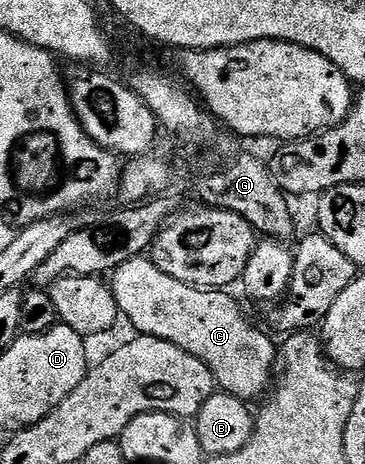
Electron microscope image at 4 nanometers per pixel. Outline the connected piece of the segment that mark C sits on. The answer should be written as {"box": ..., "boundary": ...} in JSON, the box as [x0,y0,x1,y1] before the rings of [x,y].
{"box":[110,256,278,402],"boundary":[[[147,256],[135,257],[119,265],[111,274],[110,284],[116,305],[120,308],[120,317],[128,320],[136,328],[137,334],[166,339],[174,343],[174,347],[194,355],[194,359],[202,359],[202,363],[210,367],[212,378],[223,392],[232,393],[247,402],[251,402],[252,397],[263,398],[269,392],[278,365],[277,342],[272,342],[262,330],[255,329],[244,318],[244,313],[240,310],[239,303],[231,297],[231,292],[199,289],[197,285],[182,283],[182,279],[166,275],[166,271],[159,269]]]}

